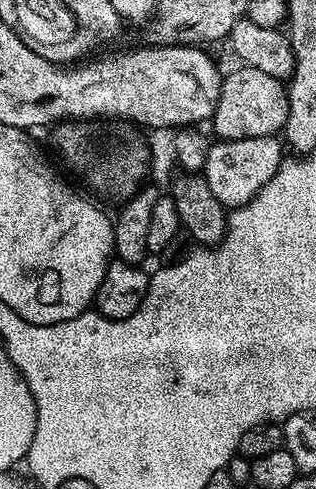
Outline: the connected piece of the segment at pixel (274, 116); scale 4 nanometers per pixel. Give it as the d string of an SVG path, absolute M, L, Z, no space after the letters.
M238 66L235 72L226 72L218 105L212 117L214 136L235 140L245 136L274 136L286 126L288 98L282 80L272 78L255 68Z

